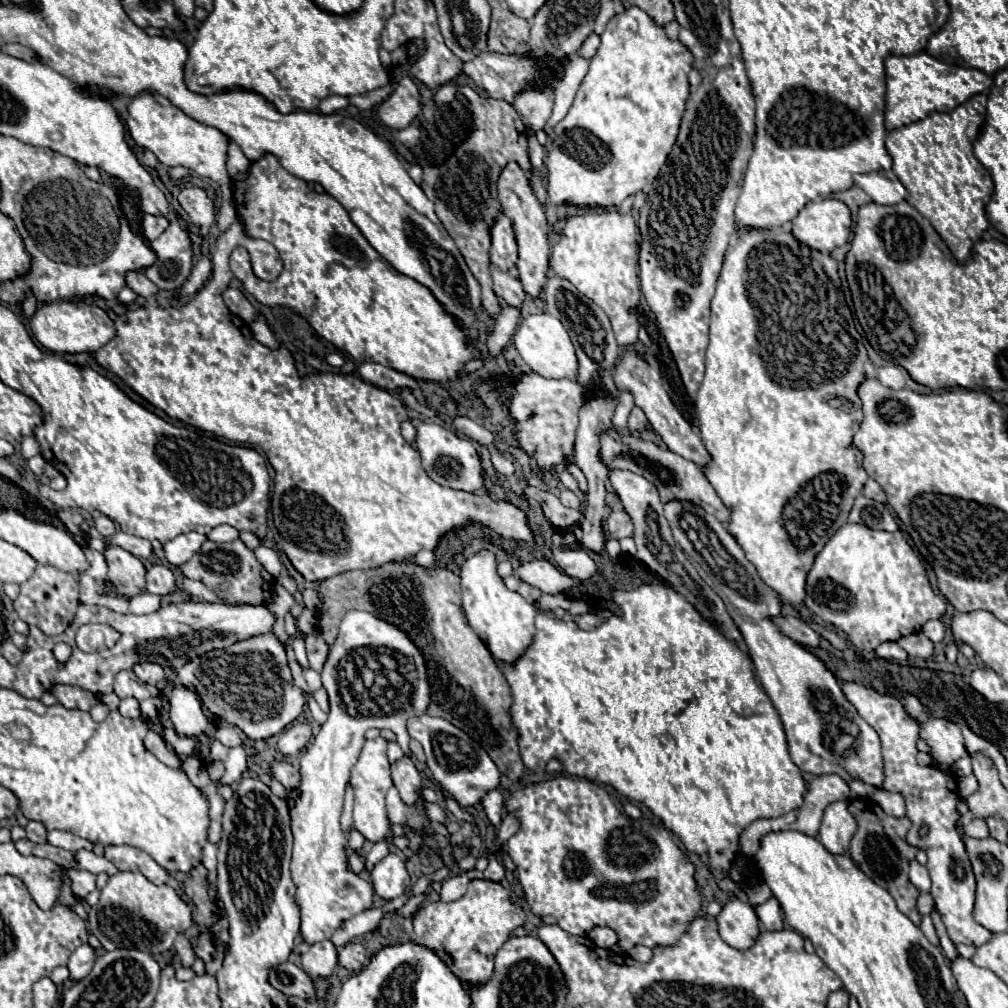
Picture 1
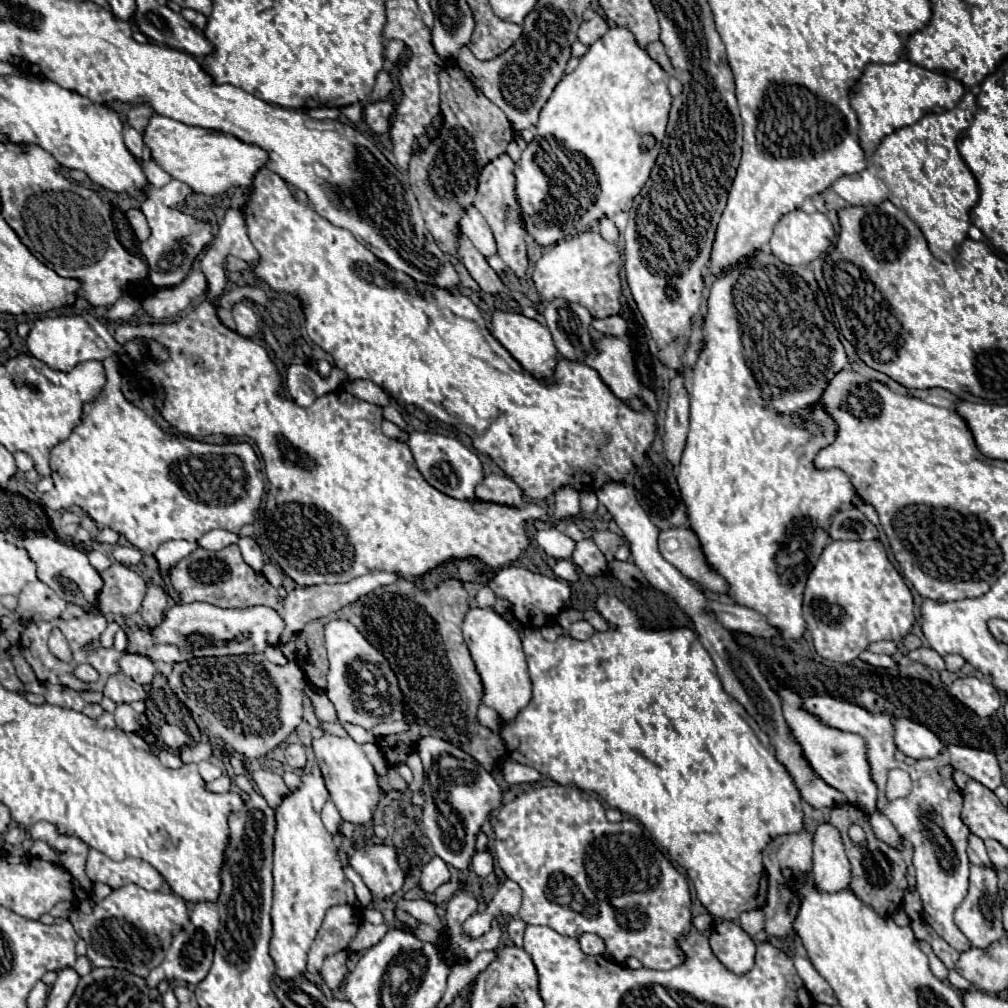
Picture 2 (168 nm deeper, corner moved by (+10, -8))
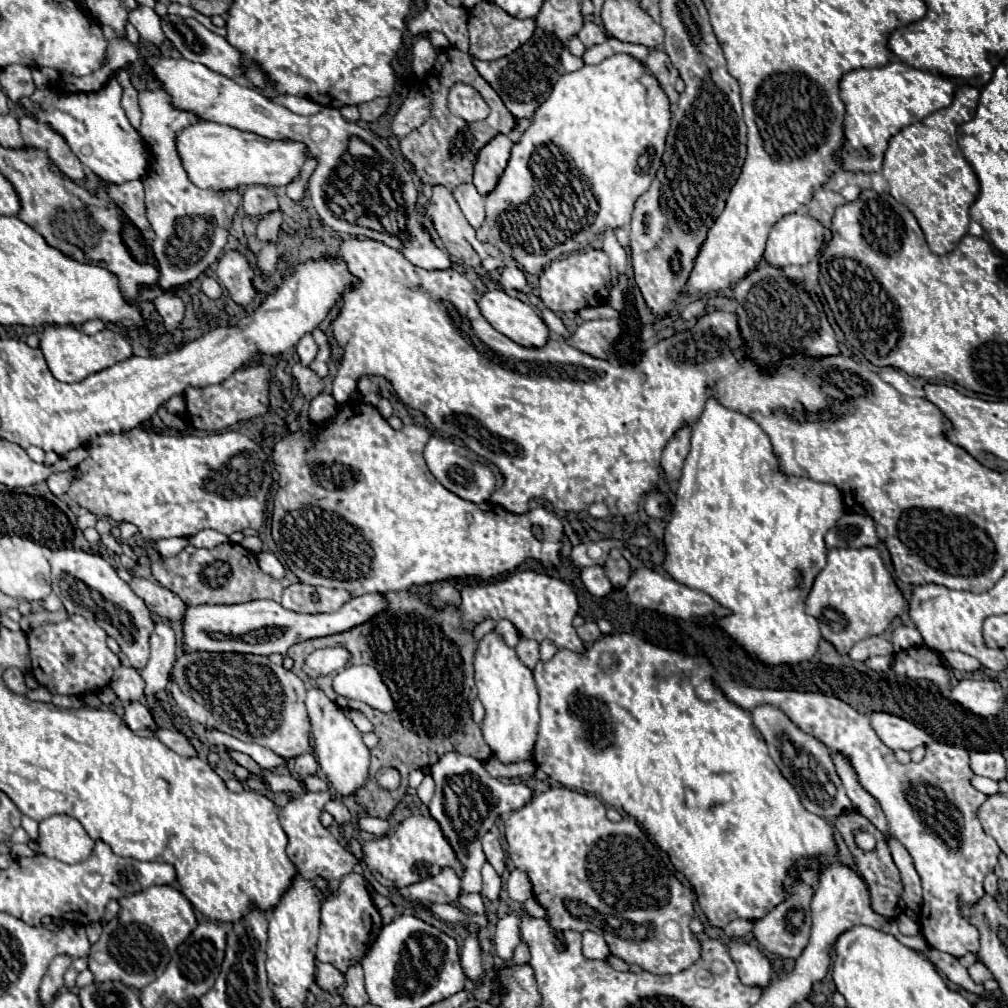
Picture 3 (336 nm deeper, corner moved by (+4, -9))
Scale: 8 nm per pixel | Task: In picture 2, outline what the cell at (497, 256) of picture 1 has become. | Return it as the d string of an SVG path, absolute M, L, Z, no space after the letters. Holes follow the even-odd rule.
M474 206L464 208L464 214L458 224L460 224L460 230L472 240L472 244L476 246L478 252L482 252L484 256L496 254L496 242L494 242L492 230Z

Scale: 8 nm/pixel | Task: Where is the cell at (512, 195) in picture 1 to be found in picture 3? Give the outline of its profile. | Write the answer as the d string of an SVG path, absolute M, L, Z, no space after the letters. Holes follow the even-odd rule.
M496 135L478 155L474 165L474 185L480 195L488 195L492 187L500 181L504 167L508 165L508 155L512 151L512 141L506 135Z

